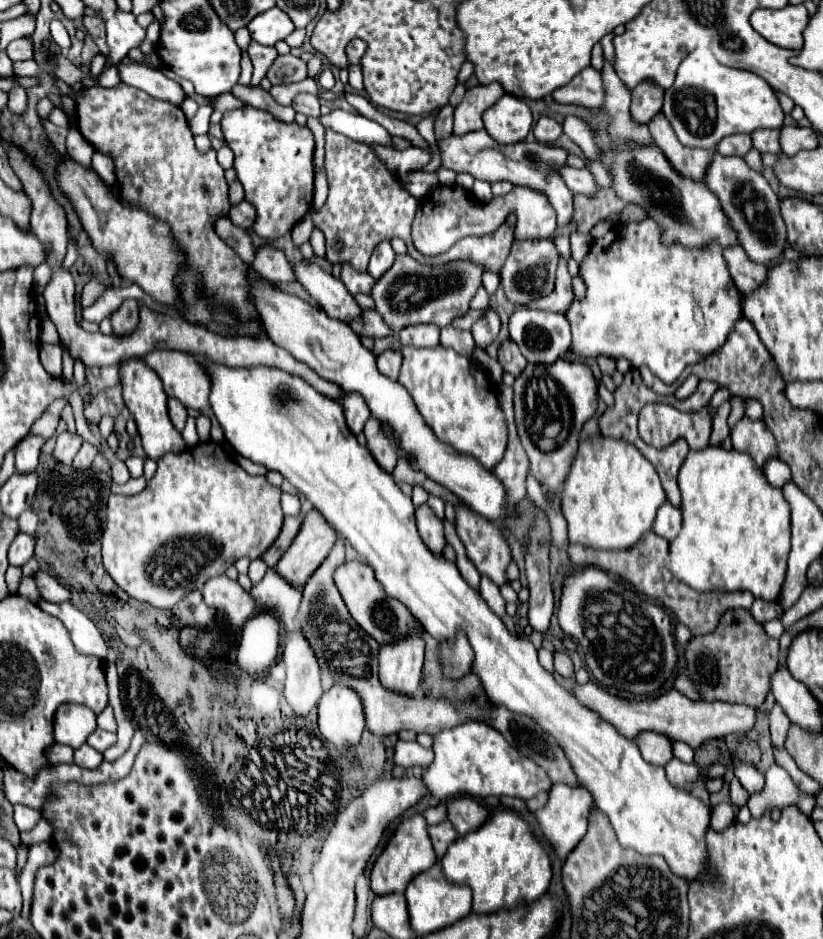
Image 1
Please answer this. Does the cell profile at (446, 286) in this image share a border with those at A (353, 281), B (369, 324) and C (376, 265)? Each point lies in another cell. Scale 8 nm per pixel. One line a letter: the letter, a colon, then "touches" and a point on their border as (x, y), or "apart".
A: touches (372, 286)
B: touches (385, 321)
C: touches (388, 268)

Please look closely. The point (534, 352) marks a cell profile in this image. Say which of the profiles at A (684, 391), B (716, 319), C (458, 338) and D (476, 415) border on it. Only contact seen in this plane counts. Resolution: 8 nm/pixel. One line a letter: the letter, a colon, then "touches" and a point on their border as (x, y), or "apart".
A: apart
B: touches (570, 331)
C: apart
D: apart

